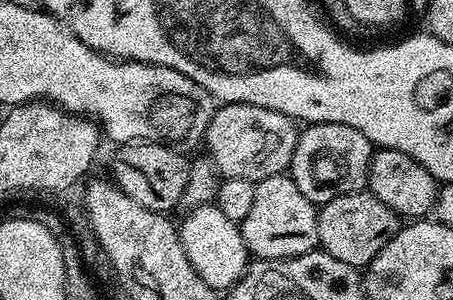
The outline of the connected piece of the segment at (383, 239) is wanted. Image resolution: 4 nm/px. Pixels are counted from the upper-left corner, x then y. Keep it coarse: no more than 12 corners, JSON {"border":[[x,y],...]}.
{"border":[[370,192],[318,210],[319,249],[367,268],[402,225]]}

